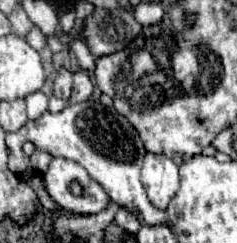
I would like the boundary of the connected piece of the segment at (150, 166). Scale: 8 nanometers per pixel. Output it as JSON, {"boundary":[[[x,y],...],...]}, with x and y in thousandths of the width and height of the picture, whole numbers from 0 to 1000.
{"boundary":[[[620,634],[595,700],[595,757],[620,782],[637,840],[671,864],[696,864],[722,831],[722,807],[755,782],[755,691],[696,634]]]}

